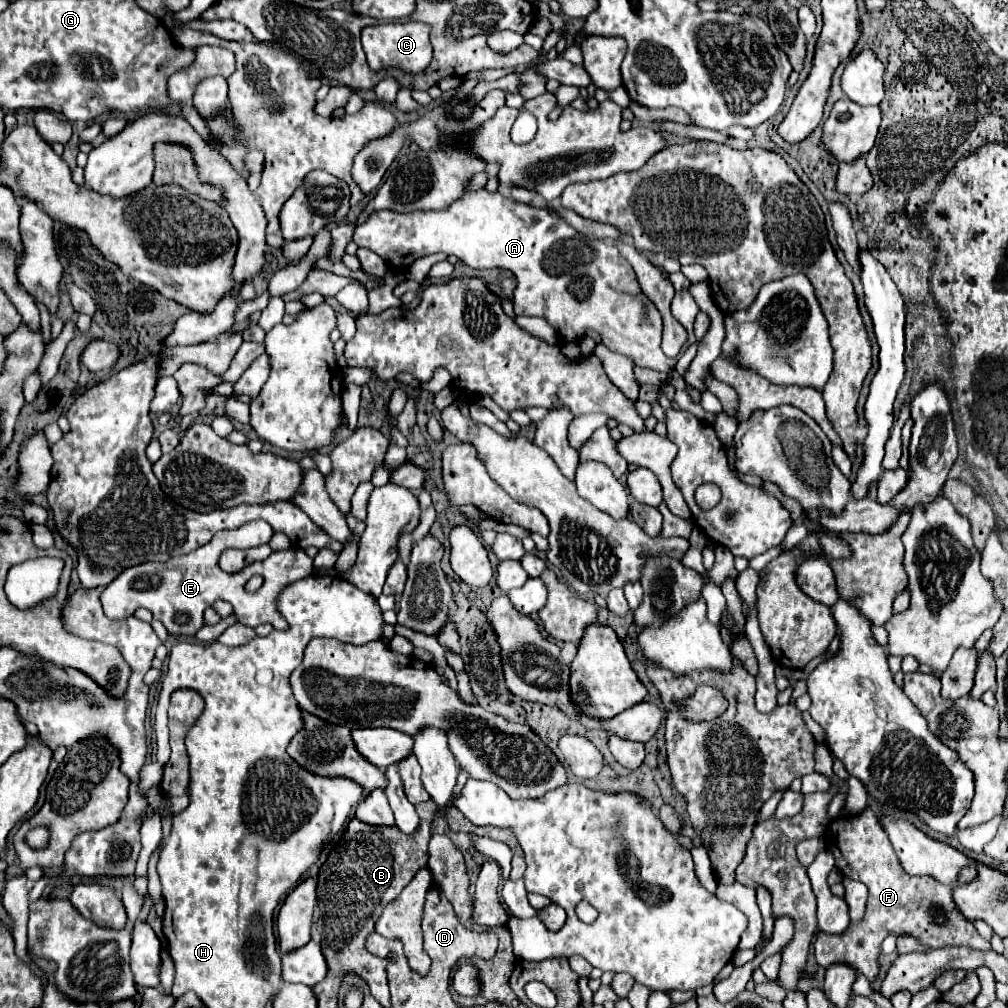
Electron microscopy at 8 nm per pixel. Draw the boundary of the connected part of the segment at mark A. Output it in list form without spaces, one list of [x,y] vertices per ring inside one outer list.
[[[480,189],[476,193],[464,191],[462,199],[452,203],[450,209],[446,211],[416,211],[408,215],[396,215],[394,211],[372,213],[372,217],[368,217],[368,221],[354,231],[354,243],[358,247],[366,247],[378,253],[388,263],[392,263],[396,253],[402,253],[406,257],[398,265],[404,267],[408,267],[418,257],[442,251],[456,255],[472,269],[492,269],[492,267],[508,269],[514,273],[518,281],[512,299],[514,313],[544,317],[556,329],[562,343],[576,343],[586,337],[588,329],[592,329],[600,333],[602,345],[606,345],[614,353],[630,357],[638,367],[650,367],[658,373],[672,373],[676,367],[678,359],[676,357],[668,359],[660,349],[662,317],[656,305],[642,293],[642,289],[638,289],[632,265],[618,255],[616,247],[600,239],[590,239],[578,233],[576,229],[572,229],[570,225],[566,225],[562,219],[558,219],[554,213],[546,209],[514,203],[510,197],[504,197],[498,191],[496,193],[488,193],[486,189]]]

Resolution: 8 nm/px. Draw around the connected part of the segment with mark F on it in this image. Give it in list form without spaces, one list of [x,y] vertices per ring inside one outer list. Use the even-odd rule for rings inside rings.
[[[866,807],[862,813],[850,819],[834,819],[828,825],[826,833],[828,849],[836,857],[836,867],[842,871],[844,877],[852,877],[868,887],[868,907],[864,921],[856,925],[848,925],[848,929],[840,935],[824,935],[818,933],[818,939],[814,943],[816,961],[824,969],[828,969],[834,963],[848,963],[856,969],[858,975],[864,975],[868,983],[874,983],[878,979],[880,971],[880,951],[882,941],[890,933],[896,937],[910,935],[916,937],[924,947],[948,947],[948,945],[966,945],[972,949],[990,949],[988,939],[980,937],[974,925],[956,909],[952,901],[952,887],[942,885],[934,881],[932,877],[912,877],[908,875],[894,849],[888,841],[888,835],[884,833],[882,825],[878,823],[876,815],[870,807]],[[934,907],[936,915],[944,919],[944,923],[938,923],[934,919]]]

